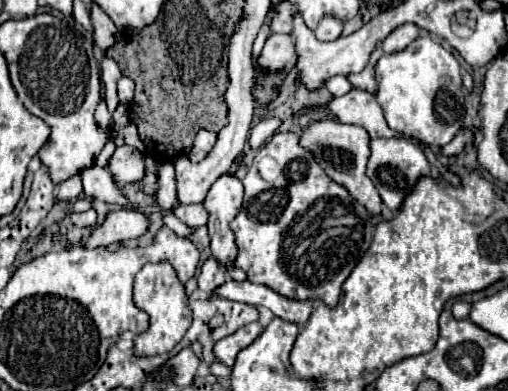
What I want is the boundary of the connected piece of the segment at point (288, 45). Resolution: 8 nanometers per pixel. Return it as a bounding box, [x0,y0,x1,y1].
[258,34,296,70]

